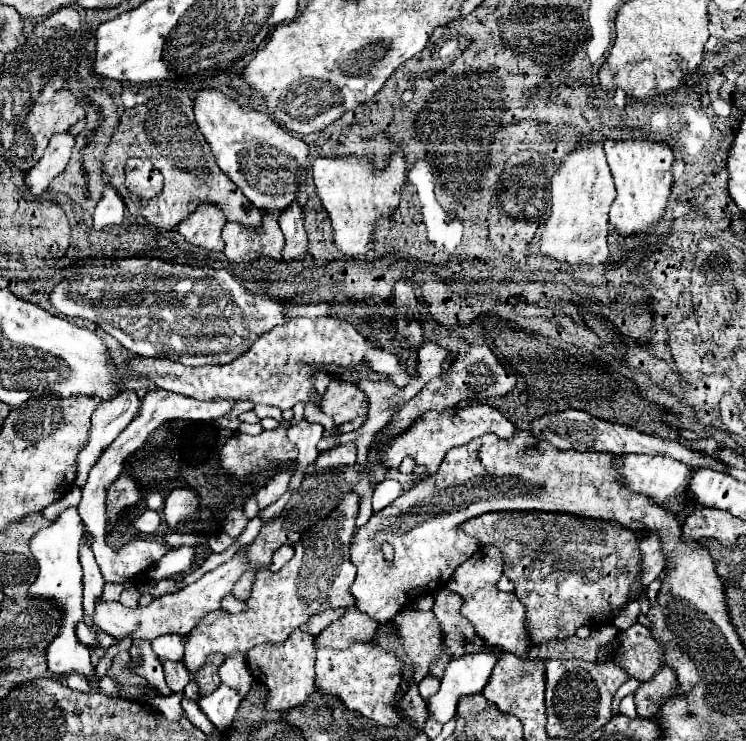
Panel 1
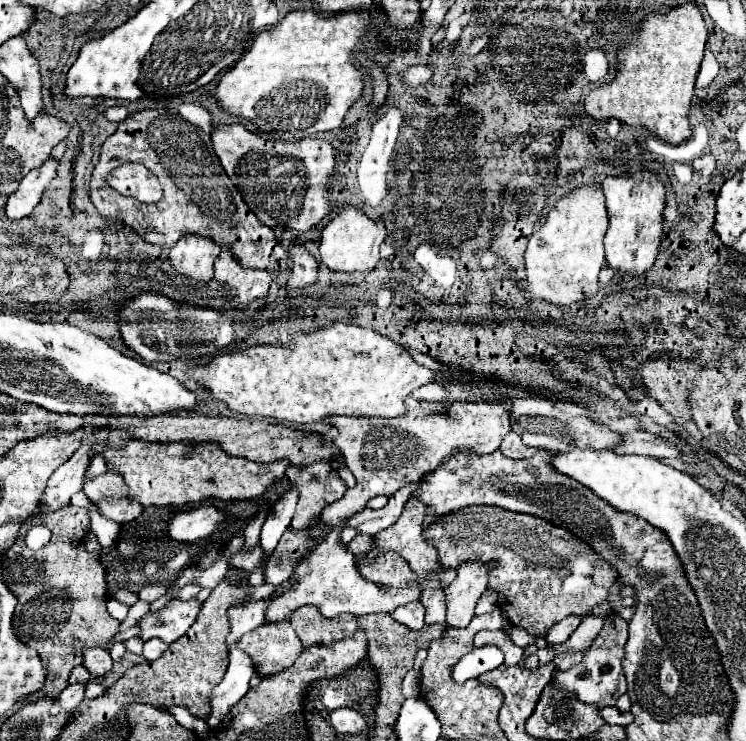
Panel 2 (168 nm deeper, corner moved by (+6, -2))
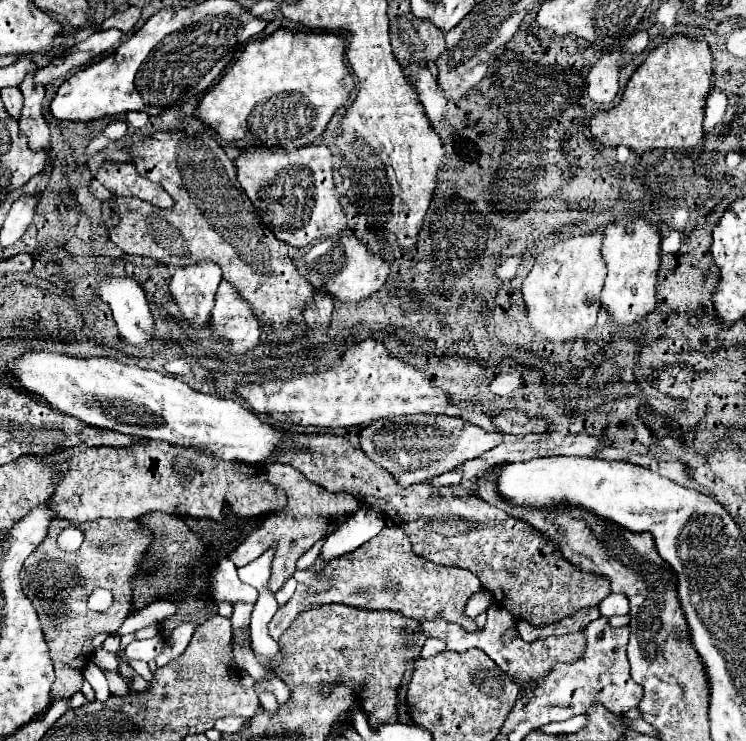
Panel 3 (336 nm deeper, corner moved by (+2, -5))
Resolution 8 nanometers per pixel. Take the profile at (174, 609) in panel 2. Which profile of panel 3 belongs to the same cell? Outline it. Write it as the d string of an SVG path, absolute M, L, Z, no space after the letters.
M186 622L186 624L180 624L180 626L172 632L172 636L166 640L164 654L160 654L160 656L156 658L156 666L158 666L158 668L170 664L172 660L176 660L176 658L188 648L190 638L192 638L192 634L194 634L194 628L196 628L196 624Z

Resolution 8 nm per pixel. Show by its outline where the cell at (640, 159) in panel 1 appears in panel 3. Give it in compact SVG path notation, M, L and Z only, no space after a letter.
M628 214L624 222L606 226L602 258L608 266L602 308L610 318L620 326L628 326L652 314L656 310L656 272L660 266L660 236L656 226L650 226L638 214Z

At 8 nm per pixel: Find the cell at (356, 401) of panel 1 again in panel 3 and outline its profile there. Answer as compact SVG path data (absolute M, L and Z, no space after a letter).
M412 414L394 420L378 420L360 432L362 450L368 458L390 470L402 486L426 482L454 470L458 464L478 458L502 442L500 432L488 432L462 418L446 414Z

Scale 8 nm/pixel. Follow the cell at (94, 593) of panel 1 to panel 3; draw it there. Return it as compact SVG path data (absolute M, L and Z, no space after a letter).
M108 672L106 678L108 678L108 684L110 684L110 692L112 692L112 694L116 694L116 696L122 696L122 694L124 694L124 696L126 696L128 692L132 692L130 686L128 686L128 684L118 676L118 674Z

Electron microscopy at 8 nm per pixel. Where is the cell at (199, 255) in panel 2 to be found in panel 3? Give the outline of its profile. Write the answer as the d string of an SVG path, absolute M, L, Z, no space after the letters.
M198 262L198 266L178 268L172 274L170 294L188 324L204 326L210 320L220 280L222 272L212 262Z

